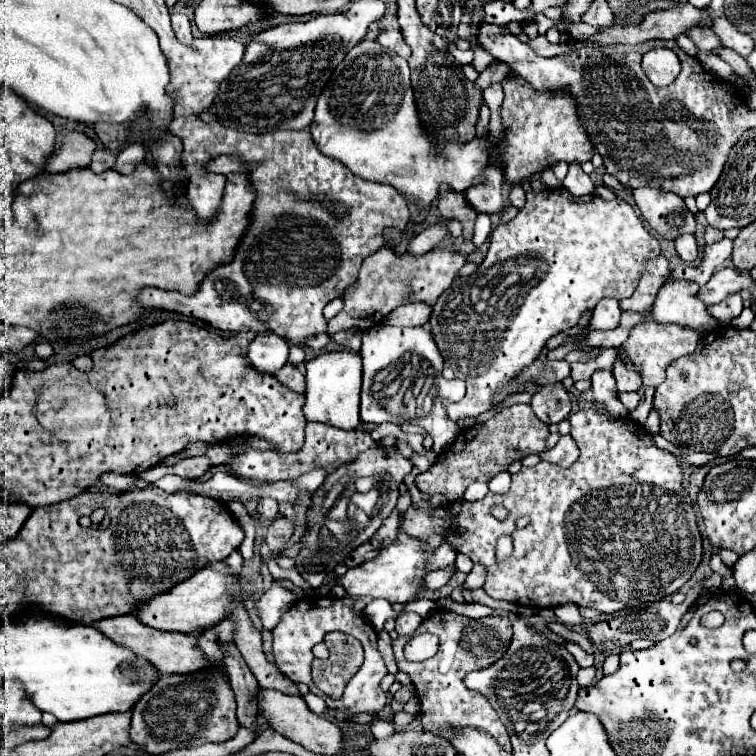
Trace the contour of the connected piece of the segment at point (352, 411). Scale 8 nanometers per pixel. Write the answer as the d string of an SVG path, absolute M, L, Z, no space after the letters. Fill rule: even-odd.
M328 352L306 364L306 402L308 422L324 422L336 428L356 428L360 424L360 386L362 360L356 352Z

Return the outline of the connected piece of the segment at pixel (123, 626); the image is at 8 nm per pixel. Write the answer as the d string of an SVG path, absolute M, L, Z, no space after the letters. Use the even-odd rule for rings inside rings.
M122 614L120 618L108 618L92 624L96 630L112 638L116 644L128 646L138 656L150 660L160 674L194 674L194 670L204 670L208 662L204 662L204 654L200 646L196 646L196 634L184 634L184 632L160 632L156 628L144 626L138 622L132 614Z

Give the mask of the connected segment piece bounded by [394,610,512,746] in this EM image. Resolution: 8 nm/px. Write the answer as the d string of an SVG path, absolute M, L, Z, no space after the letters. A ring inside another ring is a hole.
M438 610L432 616L428 616L418 626L418 630L412 636L400 636L398 640L394 640L394 656L396 656L398 668L404 670L412 678L412 684L414 684L416 694L418 694L418 700L420 700L420 710L422 710L420 720L422 720L422 724L424 726L442 726L442 728L480 728L480 730L492 734L492 738L496 738L500 746L508 744L510 742L510 736L508 736L504 724L500 722L496 710L490 706L488 698L484 698L484 694L480 694L476 690L468 690L462 680L464 680L464 676L468 672L482 670L486 666L492 666L492 662L496 662L498 658L504 656L504 650L508 650L510 640L512 640L512 624L510 624L510 618L508 616L488 616L488 618L472 620L472 618L466 618L466 616L458 616L458 614L450 612L450 610ZM422 632L436 634L440 638L440 648L438 648L436 656L430 658L430 660L426 660L426 662L408 662L404 658L404 644L412 636L422 634Z

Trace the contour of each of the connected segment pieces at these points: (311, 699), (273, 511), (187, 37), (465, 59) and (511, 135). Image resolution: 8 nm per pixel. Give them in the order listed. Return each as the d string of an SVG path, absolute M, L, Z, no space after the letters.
M308 692L308 694L306 694L306 696L302 696L302 698L304 698L304 702L308 704L308 708L310 708L314 714L322 716L322 712L324 712L324 700L322 700L322 698L314 696L312 692Z
M260 498L258 500L258 512L266 520L278 518L278 502L274 498Z
M174 12L172 14L172 28L174 28L174 34L176 38L182 42L182 44L190 44L192 42L192 32L190 32L190 22L184 14L178 14Z
M448 41L448 53L462 65L469 64L473 60L473 51L471 49L463 51L458 49L452 42Z
M508 76L502 82L504 104L502 104L502 124L504 124L504 176L508 182L520 184L532 174L554 166L556 162L586 162L594 156L594 146L588 142L588 134L580 126L580 116L576 114L576 102L570 94L544 94L542 90L532 90L528 82L516 76Z

